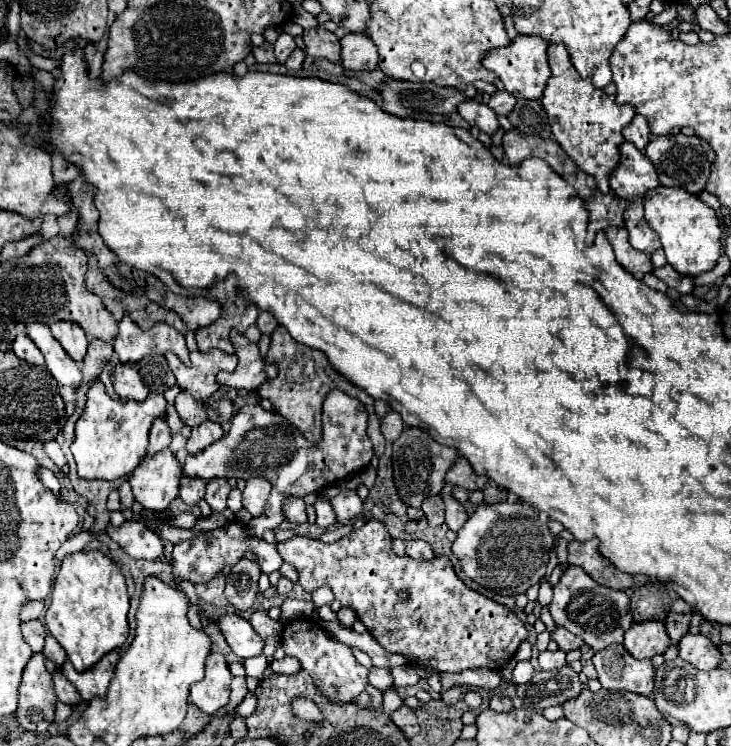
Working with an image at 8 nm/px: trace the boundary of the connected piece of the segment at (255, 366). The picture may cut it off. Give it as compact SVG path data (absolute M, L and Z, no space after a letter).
M236 329L230 331L230 343L234 345L236 357L238 357L238 367L234 373L220 371L216 375L216 381L224 387L232 389L246 389L246 391L256 391L264 381L276 377L276 367L268 365L258 351L258 345L250 343L244 335L240 335Z

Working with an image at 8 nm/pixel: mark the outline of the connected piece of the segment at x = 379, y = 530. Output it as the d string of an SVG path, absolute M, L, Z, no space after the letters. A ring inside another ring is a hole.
M368 521L364 527L354 529L350 535L342 537L336 543L322 543L318 539L298 537L276 545L280 557L290 563L300 577L300 585L304 591L312 593L314 589L328 585L336 599L346 607L352 607L358 619L368 627L376 641L388 651L406 657L414 665L430 667L440 673L460 673L464 669L502 669L506 661L510 661L522 641L528 639L528 629L524 621L508 607L498 605L496 601L468 589L452 569L452 563L446 557L436 557L432 561L414 561L410 557L398 557L392 551L392 537L388 529L378 521ZM408 589L410 601L400 603L398 591Z

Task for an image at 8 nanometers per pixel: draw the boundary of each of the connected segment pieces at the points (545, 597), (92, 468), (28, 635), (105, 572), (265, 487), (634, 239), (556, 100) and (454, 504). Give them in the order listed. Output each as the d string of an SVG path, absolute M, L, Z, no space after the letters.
M541 582L538 591L537 601L542 606L547 606L552 601L552 597L553 597L553 587L550 585L549 582Z
M94 381L88 391L88 405L84 415L76 423L76 439L72 443L72 455L78 465L78 477L82 479L120 479L130 475L148 447L148 431L156 417L166 411L164 395L150 395L144 401L114 401L106 395L102 381Z
M26 621L22 623L22 635L26 643L32 647L34 653L44 649L44 639L46 639L46 629L40 621Z
M78 551L62 559L60 571L52 587L50 607L46 611L44 623L50 635L54 635L54 639L66 651L74 669L82 673L90 669L94 663L98 663L106 653L124 645L124 641L128 639L128 607L130 607L130 597L128 597L126 581L124 581L124 575L120 573L120 567L112 559L102 555L100 551Z
M254 477L254 479L246 481L246 489L242 491L244 509L248 509L252 513L252 517L262 515L266 501L268 501L268 495L270 495L270 481L268 479Z
M632 227L632 229L628 229L628 235L630 235L630 245L634 249L642 251L642 253L652 255L656 249L660 249L658 235L652 229L648 229L648 227L644 227L644 229Z
M548 45L548 61L552 69L552 77L544 89L542 105L548 113L552 133L562 149L576 161L576 165L592 175L602 193L610 191L610 173L620 163L618 147L624 143L622 129L632 121L634 105L618 105L614 95L606 95L602 89L594 89L594 85L578 75L578 71L570 63L570 55L566 45Z
M446 497L446 525L458 533L466 523L466 519L468 519L466 507L452 497Z

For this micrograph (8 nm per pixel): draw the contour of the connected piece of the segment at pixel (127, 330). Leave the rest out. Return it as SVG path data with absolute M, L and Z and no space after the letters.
M130 317L120 321L120 333L114 339L114 351L120 363L140 361L146 355L164 355L166 351L176 353L184 365L190 365L184 335L166 323L154 325L154 329L140 329Z

